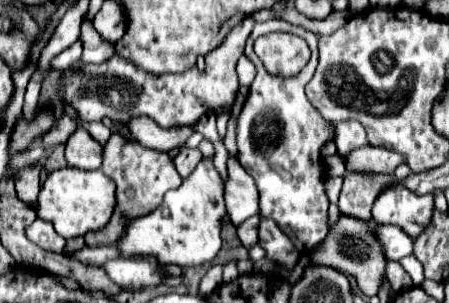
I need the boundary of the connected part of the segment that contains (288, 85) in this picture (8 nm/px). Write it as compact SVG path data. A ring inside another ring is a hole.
M265 21L255 23L245 55L256 67L255 79L249 85L247 101L237 117L237 149L239 163L243 169L255 179L259 189L259 213L267 219L273 219L279 229L291 239L299 253L309 255L329 233L327 227L327 209L329 199L325 195L325 165L321 157L321 147L335 139L335 125L325 121L317 109L305 97L305 85L315 75L319 53L317 53L319 37L303 27L295 27L283 21ZM273 31L287 31L307 39L311 47L311 59L305 69L293 79L273 79L266 71L263 63L253 53L253 41L259 35L267 35Z

